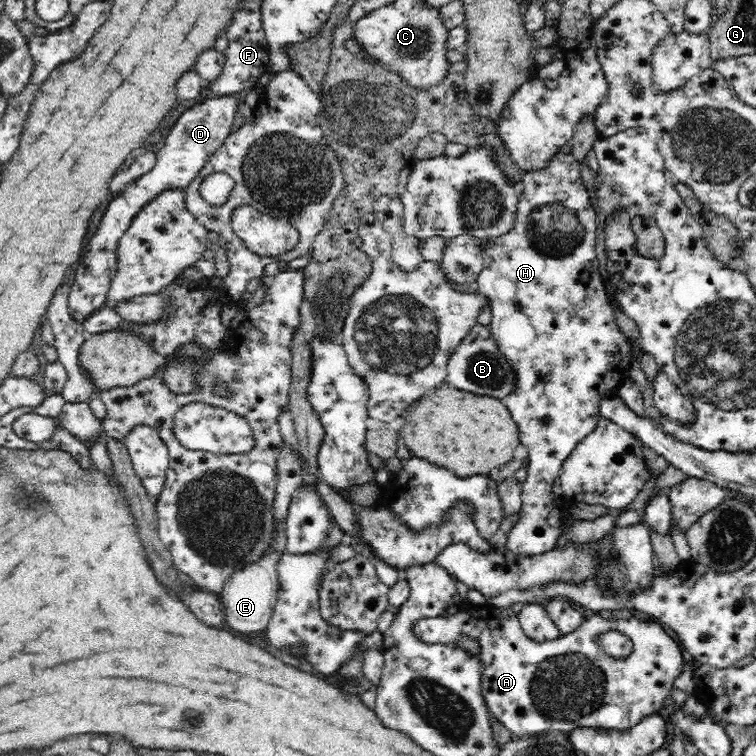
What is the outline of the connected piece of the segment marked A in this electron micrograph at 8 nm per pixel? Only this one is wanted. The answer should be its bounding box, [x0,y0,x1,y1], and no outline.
[411,602,688,738]

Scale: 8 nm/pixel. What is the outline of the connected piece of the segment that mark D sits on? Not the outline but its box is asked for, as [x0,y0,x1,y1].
[68,90,248,320]

